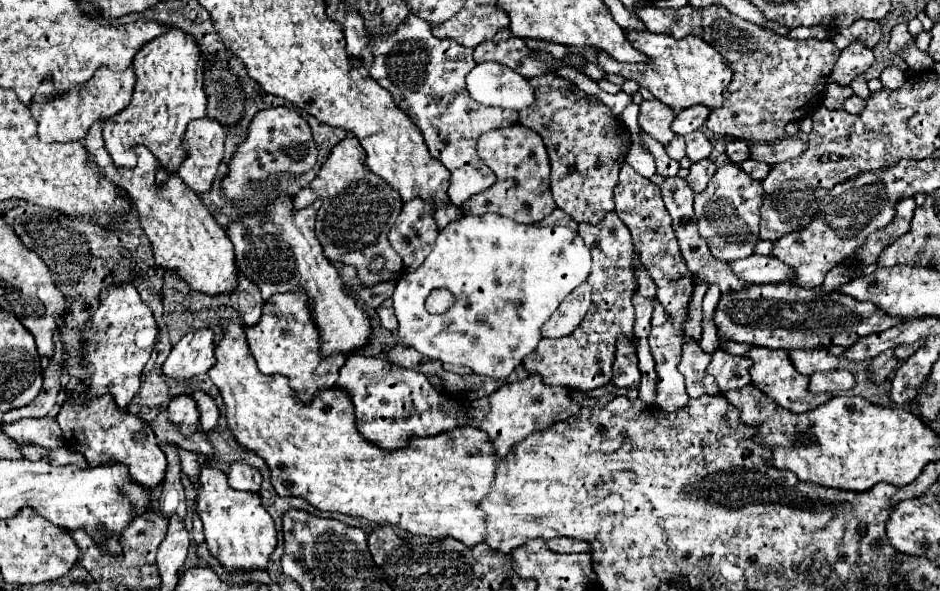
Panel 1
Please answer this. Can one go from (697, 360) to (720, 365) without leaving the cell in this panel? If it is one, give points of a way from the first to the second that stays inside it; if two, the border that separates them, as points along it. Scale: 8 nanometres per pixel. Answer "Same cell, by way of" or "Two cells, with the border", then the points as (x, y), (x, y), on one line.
Two cells, with the border (711, 354), (711, 360), (706, 372), (715, 378), (717, 385), (721, 388), (722, 394)

